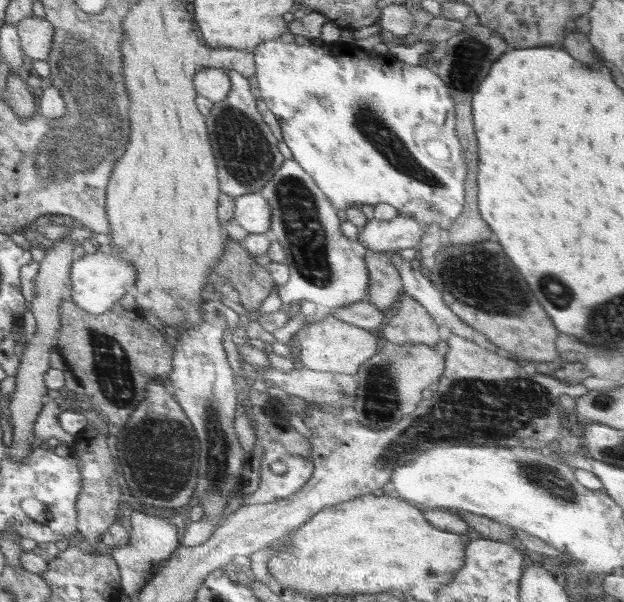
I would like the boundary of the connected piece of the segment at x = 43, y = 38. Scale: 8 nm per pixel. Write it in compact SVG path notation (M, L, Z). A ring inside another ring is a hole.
M31 16L16 26L21 49L32 60L48 60L52 52L54 33L52 23L40 17Z

